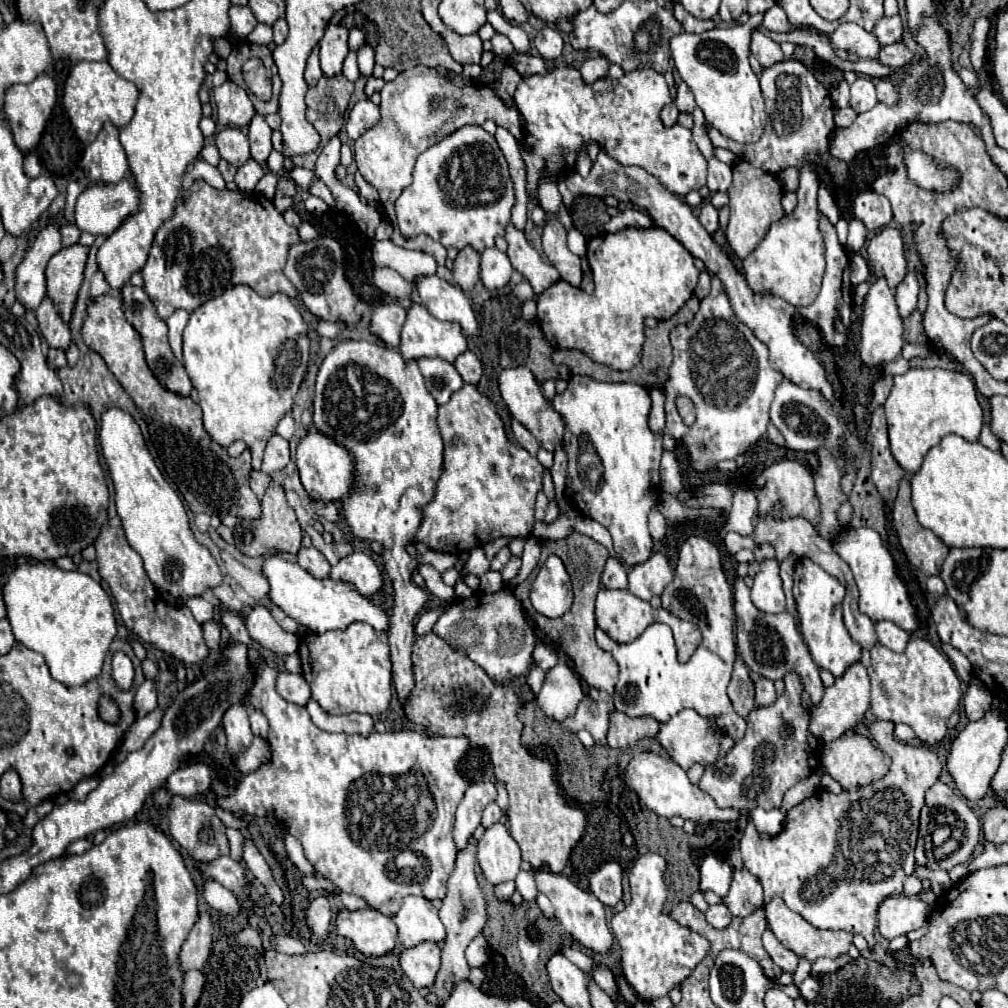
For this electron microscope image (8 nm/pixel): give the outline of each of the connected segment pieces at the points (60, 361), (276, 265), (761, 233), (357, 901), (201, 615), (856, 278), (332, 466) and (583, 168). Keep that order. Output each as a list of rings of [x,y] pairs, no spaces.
[[[50,348],[46,362],[48,362],[48,366],[50,366],[52,370],[58,370],[58,368],[66,366],[66,354],[64,354],[62,350],[54,350],[54,348]]]
[[[196,180],[190,188],[190,198],[186,202],[178,200],[176,214],[156,232],[148,262],[140,272],[144,290],[162,320],[168,320],[178,308],[194,312],[236,284],[246,284],[260,296],[284,292],[294,298],[298,290],[284,276],[288,250],[294,242],[300,242],[298,230],[284,222],[282,214],[278,214],[266,196],[232,192],[228,188],[216,190],[204,180]]]
[[[740,162],[734,166],[734,180],[728,190],[728,196],[730,196],[730,222],[726,228],[726,240],[734,256],[744,260],[766,236],[770,224],[784,216],[784,210],[780,206],[782,186],[778,184],[774,174],[754,168],[748,162]]]
[[[340,894],[340,900],[342,904],[348,908],[348,910],[362,910],[362,908],[372,908],[364,898],[360,896],[352,896],[352,894]]]
[[[188,598],[186,606],[192,610],[194,618],[200,624],[204,624],[204,622],[208,622],[208,620],[214,618],[214,606],[208,600],[204,600],[204,598]]]
[[[856,254],[856,256],[850,260],[850,280],[852,280],[852,284],[858,286],[858,284],[866,282],[868,276],[870,276],[870,268],[868,268],[866,260],[864,260],[860,254]]]
[[[312,428],[306,434],[306,438],[298,444],[296,464],[300,470],[300,480],[302,480],[310,498],[322,500],[322,502],[338,502],[344,496],[348,496],[350,486],[352,486],[354,460],[346,448],[338,446],[332,438],[320,434],[316,428]]]
[[[582,146],[582,152],[578,152],[578,156],[576,156],[576,170],[578,170],[582,176],[586,176],[586,174],[590,172],[590,168],[592,168],[592,160],[590,160],[590,156],[588,156],[586,146]]]

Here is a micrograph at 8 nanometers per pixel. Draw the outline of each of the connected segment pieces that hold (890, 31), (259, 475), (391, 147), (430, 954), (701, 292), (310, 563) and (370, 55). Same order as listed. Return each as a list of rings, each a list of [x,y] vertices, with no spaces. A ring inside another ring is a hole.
[[[884,16],[882,20],[878,20],[878,24],[872,28],[874,36],[878,38],[878,42],[882,46],[886,44],[894,44],[894,42],[900,42],[902,38],[902,22],[900,22],[900,16]]]
[[[252,472],[252,474],[250,474],[250,488],[254,490],[254,494],[256,494],[258,498],[264,496],[270,480],[272,480],[272,478],[270,478],[268,474],[264,474],[264,472]]]
[[[414,66],[412,70],[400,72],[398,78],[394,82],[388,82],[380,94],[382,94],[382,104],[380,104],[382,120],[378,126],[370,128],[356,140],[354,160],[364,180],[370,182],[380,194],[384,214],[394,228],[390,240],[400,248],[428,252],[436,258],[438,264],[444,264],[446,248],[442,244],[430,240],[430,236],[404,240],[400,232],[396,232],[398,224],[396,224],[394,202],[400,196],[400,192],[410,184],[418,154],[422,154],[428,146],[440,142],[444,136],[452,134],[454,130],[466,124],[484,124],[484,120],[494,120],[498,126],[504,126],[506,130],[510,130],[512,136],[518,140],[518,144],[524,146],[522,144],[524,132],[518,122],[518,112],[514,108],[508,108],[490,88],[486,86],[458,88],[450,80],[440,76],[434,68],[426,68],[426,66]],[[366,146],[372,146],[372,148],[366,148]]]
[[[434,942],[418,944],[400,952],[400,968],[406,978],[412,980],[414,988],[426,988],[434,982],[440,968],[440,948]]]
[[[704,270],[704,272],[700,272],[700,278],[698,278],[698,286],[696,286],[696,290],[694,290],[694,296],[696,298],[704,298],[704,296],[708,296],[710,294],[710,276],[708,276],[708,272]]]
[[[314,546],[310,548],[300,548],[298,550],[298,564],[310,572],[314,578],[326,578],[330,574],[330,564],[324,558],[324,554],[320,550],[316,550]]]
[[[364,44],[360,50],[358,50],[358,68],[360,68],[360,74],[362,76],[372,76],[372,68],[374,68],[374,50]]]

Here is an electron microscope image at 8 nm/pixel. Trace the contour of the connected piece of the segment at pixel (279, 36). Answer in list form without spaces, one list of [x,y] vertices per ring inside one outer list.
[[[284,18],[276,20],[276,24],[272,26],[272,30],[274,30],[274,44],[282,44],[282,42],[286,40],[286,36],[288,36],[288,26],[286,26],[286,20],[284,20]]]

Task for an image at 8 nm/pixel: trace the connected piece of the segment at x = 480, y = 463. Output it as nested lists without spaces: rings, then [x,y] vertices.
[[[464,384],[464,388],[458,390],[448,404],[438,408],[438,426],[444,438],[444,474],[436,484],[434,500],[424,506],[424,520],[416,532],[416,542],[422,542],[432,550],[460,554],[502,536],[530,536],[534,528],[534,500],[542,490],[544,466],[522,446],[516,446],[506,438],[496,406],[482,396],[476,386]]]

